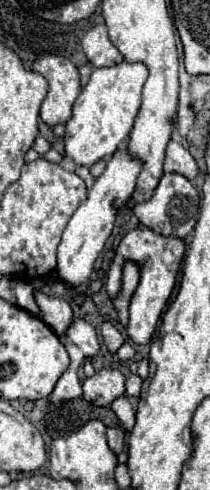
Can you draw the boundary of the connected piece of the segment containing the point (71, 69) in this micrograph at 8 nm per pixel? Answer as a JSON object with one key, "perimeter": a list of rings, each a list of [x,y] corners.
{"perimeter":[[[55,55],[39,57],[39,61],[33,61],[31,69],[43,75],[49,83],[49,93],[39,111],[41,121],[51,129],[57,123],[67,123],[71,117],[71,107],[81,91],[77,67],[67,57]]]}

